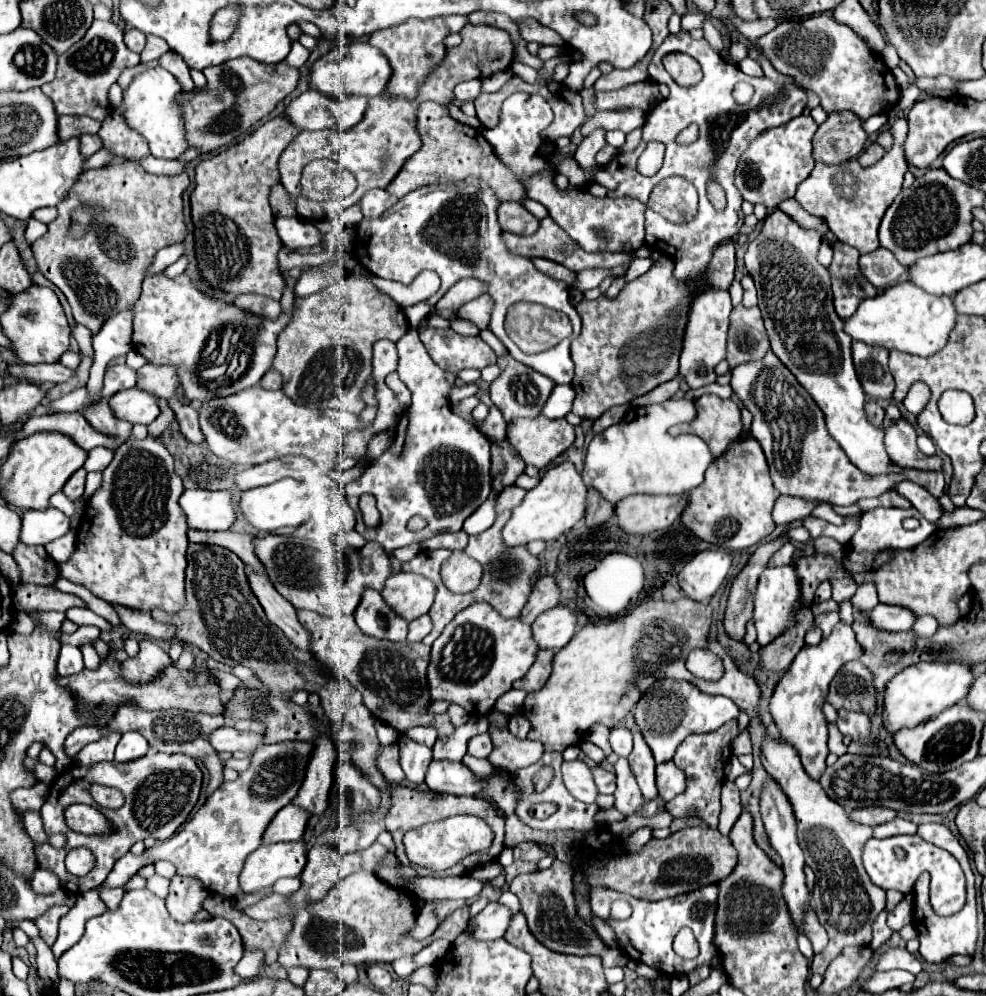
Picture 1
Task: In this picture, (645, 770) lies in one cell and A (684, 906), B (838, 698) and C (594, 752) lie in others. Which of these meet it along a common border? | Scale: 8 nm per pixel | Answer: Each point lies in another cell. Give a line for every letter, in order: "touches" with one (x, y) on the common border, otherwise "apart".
A: apart
B: apart
C: apart

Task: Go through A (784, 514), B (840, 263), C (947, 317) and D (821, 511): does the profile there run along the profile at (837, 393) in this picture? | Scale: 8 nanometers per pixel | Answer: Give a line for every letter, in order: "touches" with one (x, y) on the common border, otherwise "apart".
A: apart
B: touches (833, 295)
C: touches (846, 331)
D: apart

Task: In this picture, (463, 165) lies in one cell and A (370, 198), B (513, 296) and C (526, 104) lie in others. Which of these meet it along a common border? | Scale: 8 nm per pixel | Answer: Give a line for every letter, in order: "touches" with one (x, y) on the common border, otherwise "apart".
A: touches (391, 193)
B: touches (457, 182)
C: touches (497, 157)

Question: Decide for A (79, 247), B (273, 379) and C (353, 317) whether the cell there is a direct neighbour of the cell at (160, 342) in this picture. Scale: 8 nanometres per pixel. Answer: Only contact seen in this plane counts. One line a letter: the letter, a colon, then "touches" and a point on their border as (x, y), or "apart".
A: touches (140, 292)
B: touches (264, 374)
C: touches (278, 336)

